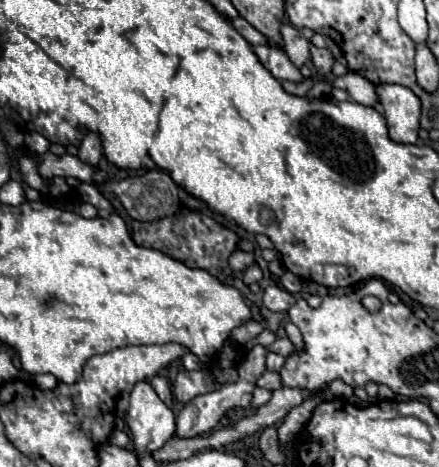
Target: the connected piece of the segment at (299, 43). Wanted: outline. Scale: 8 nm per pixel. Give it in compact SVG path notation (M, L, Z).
M283 24L281 34L285 42L285 54L297 68L301 68L307 60L311 60L311 42L305 36L301 36L301 32L295 26Z

